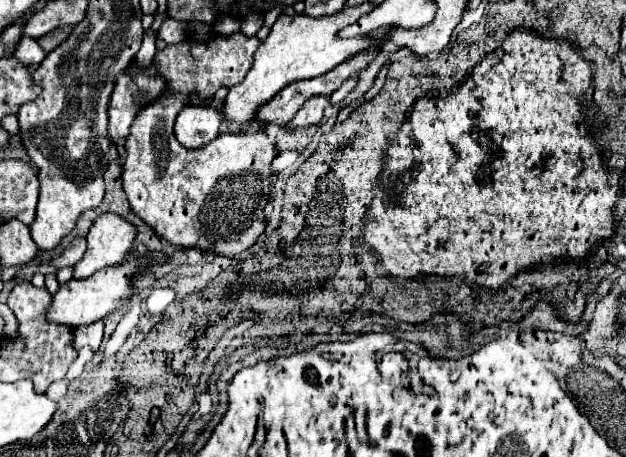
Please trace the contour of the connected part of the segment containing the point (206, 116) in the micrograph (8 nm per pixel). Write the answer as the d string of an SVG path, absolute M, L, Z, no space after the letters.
M185 106L175 120L173 132L183 148L195 150L209 144L219 134L219 114L209 106Z

